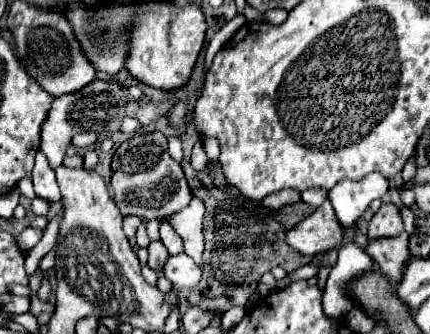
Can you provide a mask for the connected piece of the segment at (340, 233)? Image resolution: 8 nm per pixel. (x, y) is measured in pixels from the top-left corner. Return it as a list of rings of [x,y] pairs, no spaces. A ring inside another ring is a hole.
[[[328,199],[304,221],[288,231],[288,245],[292,245],[302,255],[316,255],[334,249],[344,237],[344,227],[336,219]]]

